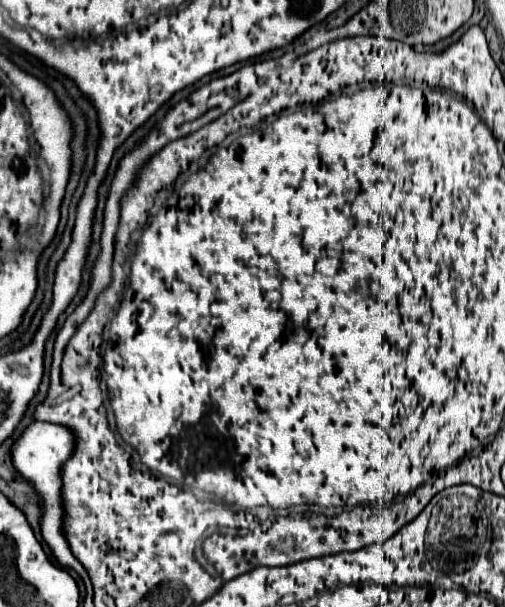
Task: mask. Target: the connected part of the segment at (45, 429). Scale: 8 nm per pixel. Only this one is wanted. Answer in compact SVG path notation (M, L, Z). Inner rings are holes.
M33 422L23 436L11 448L13 464L21 476L25 476L41 494L43 498L43 518L41 518L41 532L49 548L53 550L55 558L65 566L65 562L79 562L73 552L69 550L69 542L65 538L65 510L61 510L61 466L65 458L73 454L73 432L57 426L53 422Z

